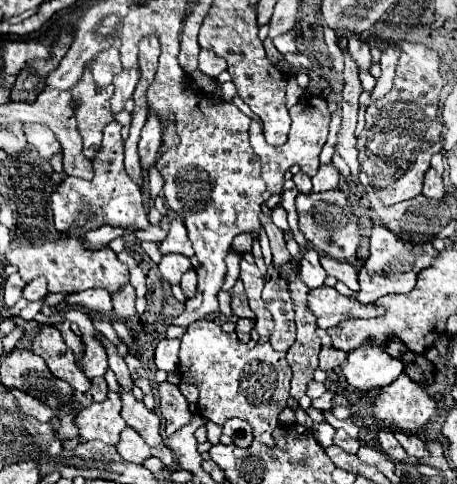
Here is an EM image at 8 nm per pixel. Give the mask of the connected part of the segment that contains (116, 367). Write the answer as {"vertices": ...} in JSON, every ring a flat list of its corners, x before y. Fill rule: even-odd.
{"vertices":[[103,337,103,343,105,343,105,349,107,349,107,353,109,353,109,367,111,367,111,371,115,373,121,389,123,389,123,391,131,391,131,389,133,389,133,379,131,379,131,373,129,373,129,369,127,369,125,359,117,353,117,347,115,347,113,343,109,343,105,337]]}

